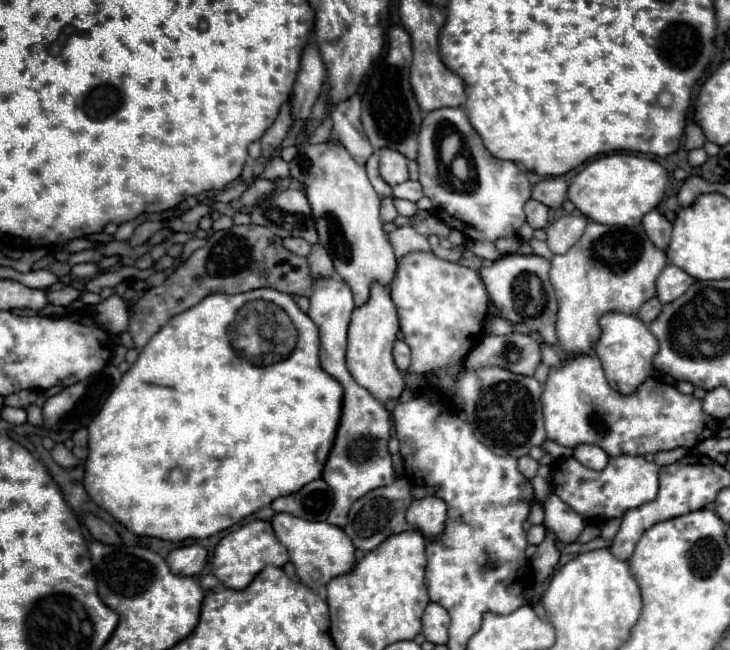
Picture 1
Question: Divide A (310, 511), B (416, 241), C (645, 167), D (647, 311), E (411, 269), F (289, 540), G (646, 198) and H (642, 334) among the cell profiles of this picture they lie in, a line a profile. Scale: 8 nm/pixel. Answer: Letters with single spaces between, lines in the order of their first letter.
A
B
C G
D
E
F
H

